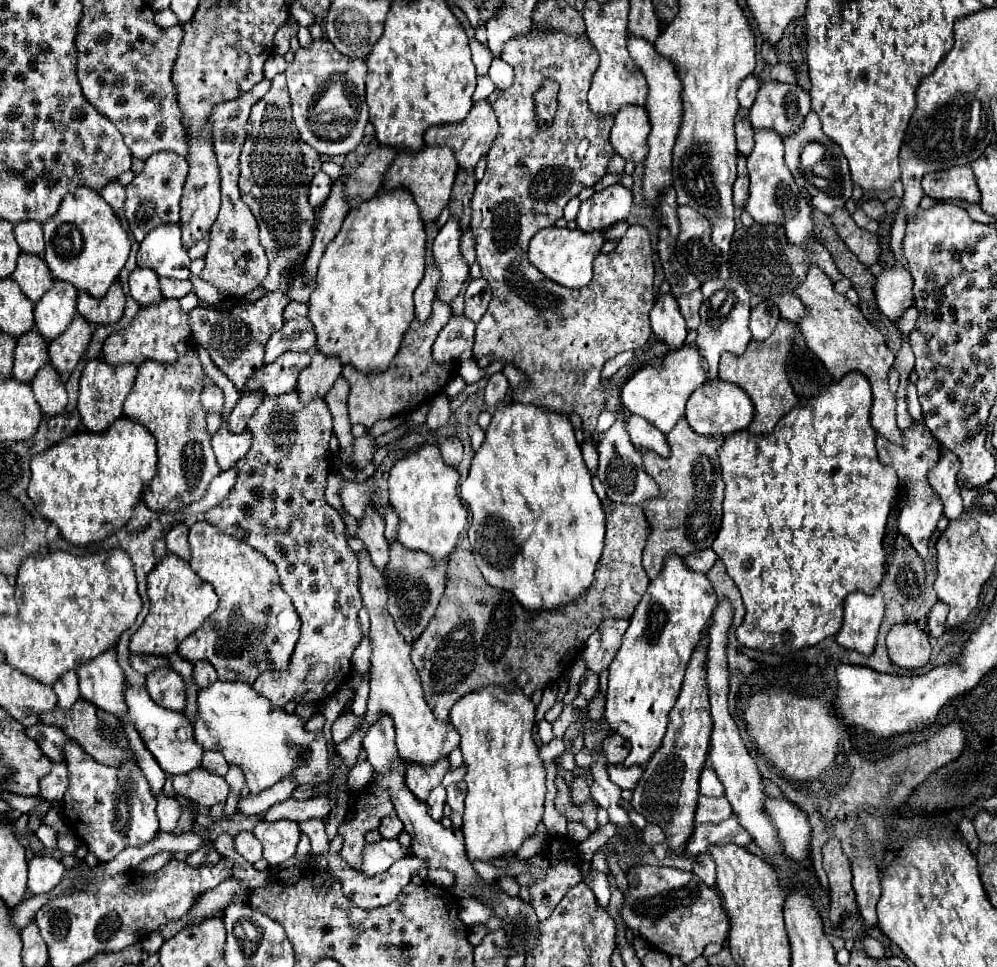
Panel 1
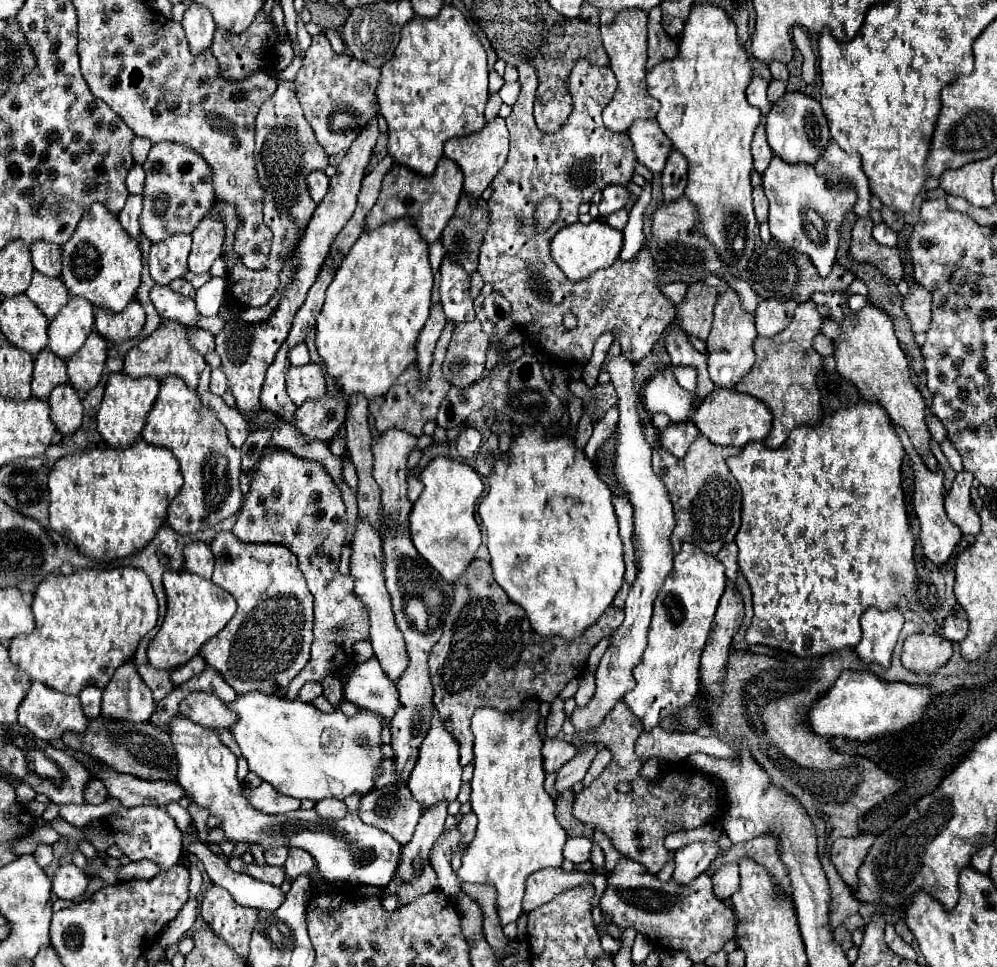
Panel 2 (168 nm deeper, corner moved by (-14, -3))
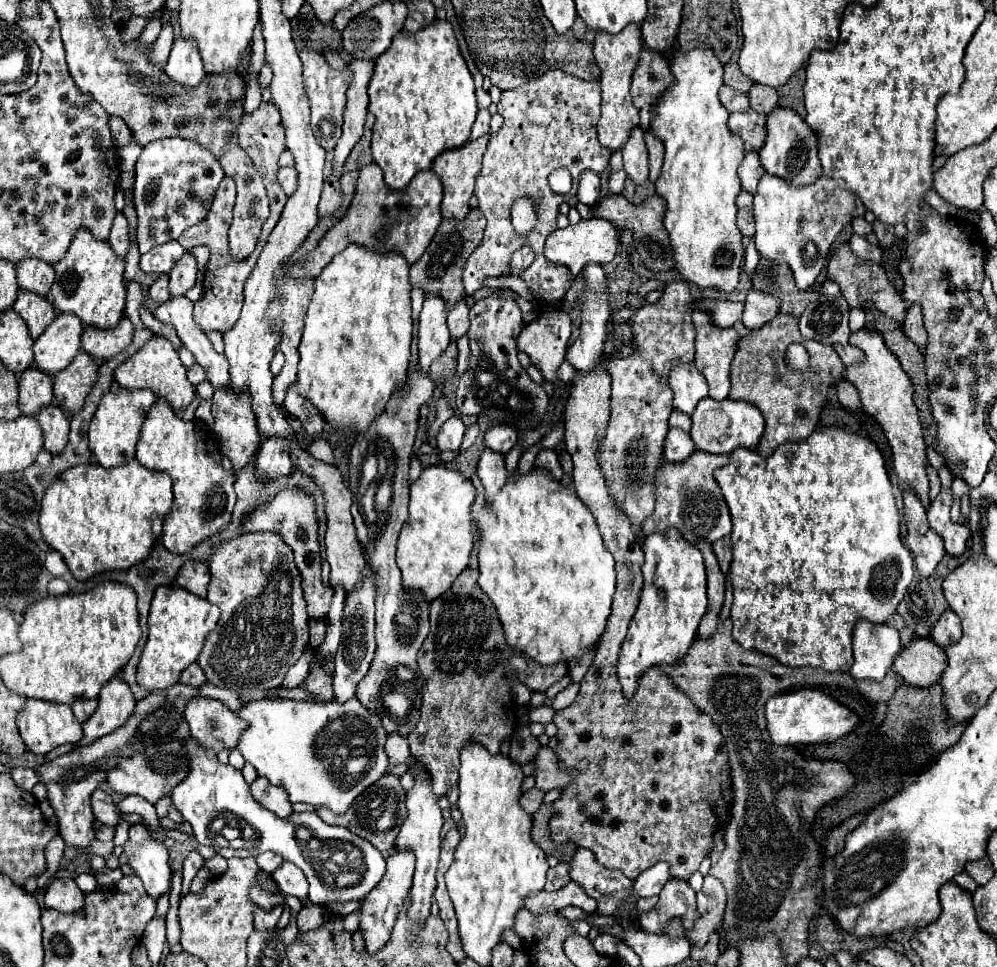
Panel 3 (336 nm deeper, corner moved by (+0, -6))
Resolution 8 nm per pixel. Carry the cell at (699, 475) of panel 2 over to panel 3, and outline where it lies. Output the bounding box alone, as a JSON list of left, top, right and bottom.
[643,450,731,546]

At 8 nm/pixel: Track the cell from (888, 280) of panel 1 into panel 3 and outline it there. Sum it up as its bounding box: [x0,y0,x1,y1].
[903,304,927,350]

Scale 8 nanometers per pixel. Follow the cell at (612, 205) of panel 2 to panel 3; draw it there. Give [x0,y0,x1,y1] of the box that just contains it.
[577,172,601,206]

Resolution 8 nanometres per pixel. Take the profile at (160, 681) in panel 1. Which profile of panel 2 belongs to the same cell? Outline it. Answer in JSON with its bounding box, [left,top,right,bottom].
[181,693,235,729]

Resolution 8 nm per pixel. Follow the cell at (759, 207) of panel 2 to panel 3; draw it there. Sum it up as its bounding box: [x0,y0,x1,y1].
[737,192,755,236]

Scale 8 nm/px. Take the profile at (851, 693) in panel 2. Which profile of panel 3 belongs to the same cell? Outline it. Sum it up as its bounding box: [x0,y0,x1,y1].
[765,688,861,746]

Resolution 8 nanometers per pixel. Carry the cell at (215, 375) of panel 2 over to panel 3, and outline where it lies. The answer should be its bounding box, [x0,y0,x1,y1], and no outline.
[187,364,207,386]

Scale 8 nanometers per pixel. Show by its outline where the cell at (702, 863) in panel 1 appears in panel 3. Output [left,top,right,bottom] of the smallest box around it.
[691,876,727,946]

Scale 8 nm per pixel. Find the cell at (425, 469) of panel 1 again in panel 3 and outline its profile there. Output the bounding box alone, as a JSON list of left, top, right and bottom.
[397,466,477,602]

